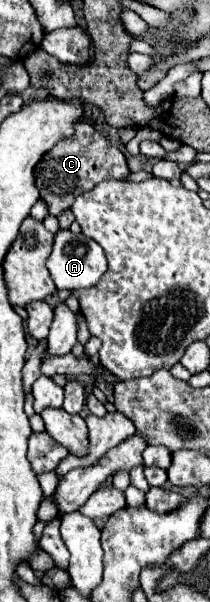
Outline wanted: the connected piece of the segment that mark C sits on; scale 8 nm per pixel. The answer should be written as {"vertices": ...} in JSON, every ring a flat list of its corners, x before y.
{"vertices":[[86,122,76,124,76,132,68,140,60,140,36,166,36,186,40,190,40,198,48,204,52,216,68,210,76,200,76,194,88,192,102,180,124,180,130,174,124,154,110,146,110,142,94,130,94,126]]}

